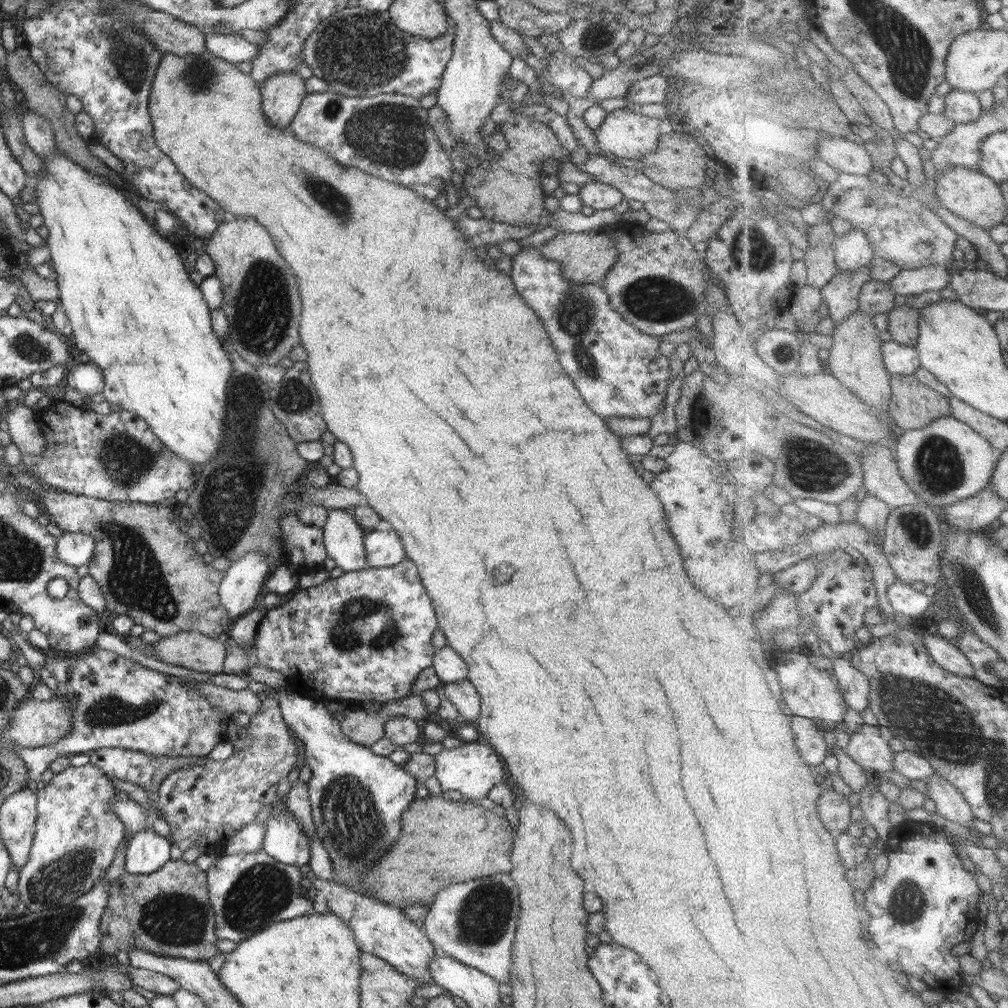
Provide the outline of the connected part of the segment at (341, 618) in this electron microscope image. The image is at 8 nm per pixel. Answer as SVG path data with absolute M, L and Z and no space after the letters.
M402 559L398 564L372 568L368 567L362 570L344 571L342 576L337 578L328 578L317 586L310 588L298 588L294 592L284 597L283 603L270 610L264 610L263 619L258 623L256 634L251 642L251 650L245 651L242 645L237 643L236 639L229 636L224 643L226 647L226 656L224 659L224 674L241 676L246 672L250 672L254 666L265 666L270 670L276 670L284 675L286 679L293 677L300 682L306 684L310 688L314 688L316 692L323 692L326 700L339 701L345 704L355 702L363 703L365 700L374 702L387 703L392 700L404 698L410 694L412 684L417 680L418 675L424 669L433 665L433 656L435 648L432 644L434 631L438 629L438 621L435 615L432 598L426 594L425 586L422 584L418 574L418 567L408 559Z

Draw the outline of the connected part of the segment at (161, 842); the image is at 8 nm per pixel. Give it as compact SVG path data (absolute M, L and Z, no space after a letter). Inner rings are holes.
M144 830L129 840L125 857L125 870L129 874L153 874L170 861L172 843L166 837Z

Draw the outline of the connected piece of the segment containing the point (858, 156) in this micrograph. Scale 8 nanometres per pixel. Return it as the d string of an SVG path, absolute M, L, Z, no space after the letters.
M829 136L819 142L818 157L840 173L872 175L874 159L866 144L856 144L846 137Z

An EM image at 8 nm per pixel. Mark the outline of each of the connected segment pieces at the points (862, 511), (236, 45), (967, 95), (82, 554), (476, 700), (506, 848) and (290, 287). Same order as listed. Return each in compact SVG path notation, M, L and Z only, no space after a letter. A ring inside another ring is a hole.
M869 494L858 508L858 521L868 530L872 530L878 539L884 541L887 538L887 528L892 513L893 508L888 502Z
M206 33L204 35L207 51L226 62L250 63L258 56L258 50L260 50L260 46L250 44L248 40L237 34Z
M954 89L944 100L946 102L945 115L957 124L968 124L982 118L984 110L976 92Z
M64 533L56 542L58 558L70 566L87 565L94 554L94 540L83 533Z
M468 680L446 683L442 697L449 700L462 718L475 722L481 711L481 696L476 687Z
M445 795L439 796L427 796L424 798L414 799L406 810L403 810L401 816L401 827L399 830L398 838L394 841L394 844L389 848L386 854L383 854L377 863L374 863L368 870L362 874L362 887L364 892L359 892L363 896L376 899L386 905L393 906L398 909L404 909L406 907L412 907L412 905L426 905L429 906L434 902L436 893L440 892L444 886L450 886L450 884L460 884L460 882L468 882L470 880L477 880L492 875L498 875L500 872L510 872L513 868L511 863L511 854L513 851L513 841L515 840L515 828L504 818L505 814L500 813L500 810L487 810L482 807L478 801L452 801Z
M226 217L205 241L203 251L211 256L221 282L224 302L219 308L228 317L229 337L236 352L248 363L278 365L300 344L300 294L298 282L278 254L270 233L254 218Z

